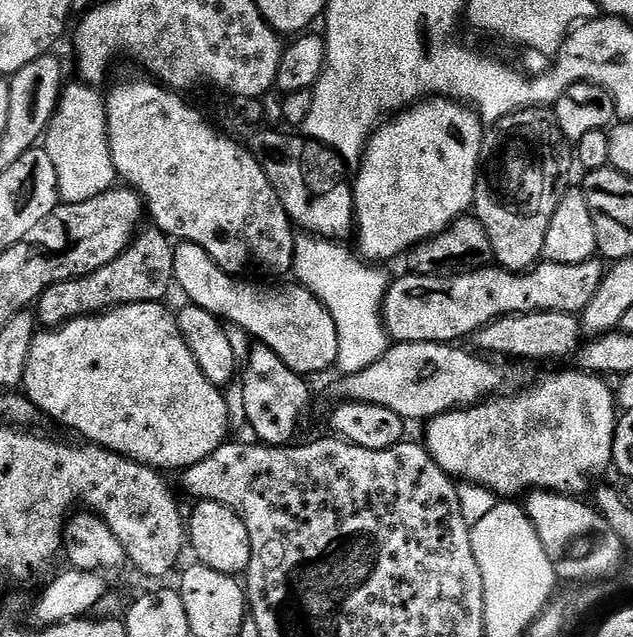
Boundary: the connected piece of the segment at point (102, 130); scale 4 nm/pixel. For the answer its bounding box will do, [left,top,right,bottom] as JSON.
[42,78,118,204]

